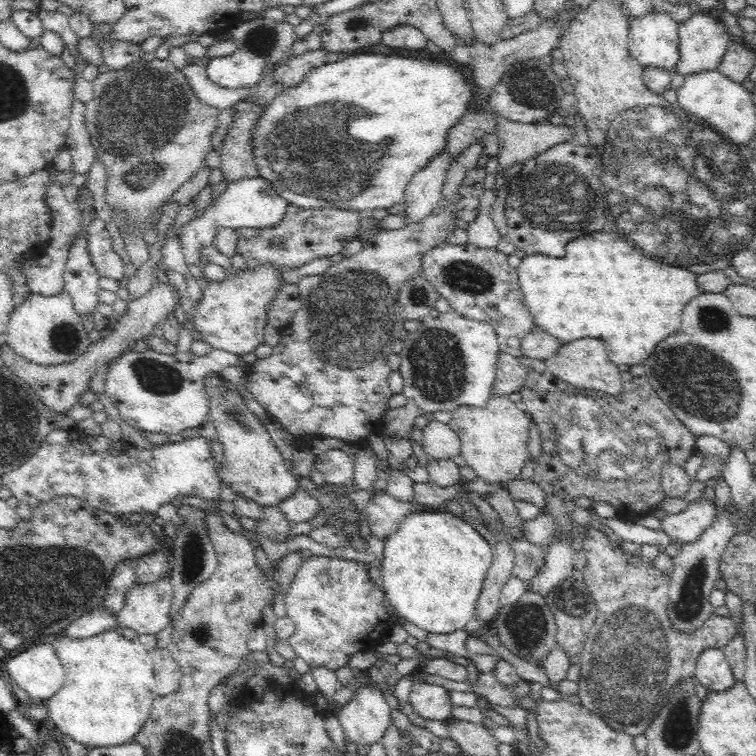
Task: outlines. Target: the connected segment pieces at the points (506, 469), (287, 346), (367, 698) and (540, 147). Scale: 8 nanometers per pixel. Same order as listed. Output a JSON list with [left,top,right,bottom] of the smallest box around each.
[[448,395,530,485],[246,143,482,446],[338,683,391,746],[491,113,574,174]]

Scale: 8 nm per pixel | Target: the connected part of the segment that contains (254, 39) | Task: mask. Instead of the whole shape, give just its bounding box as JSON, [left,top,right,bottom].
[205,16,297,90]

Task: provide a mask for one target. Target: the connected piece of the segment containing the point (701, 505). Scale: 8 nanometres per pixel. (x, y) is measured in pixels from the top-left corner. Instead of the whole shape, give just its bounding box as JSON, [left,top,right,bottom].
[661,496,717,544]

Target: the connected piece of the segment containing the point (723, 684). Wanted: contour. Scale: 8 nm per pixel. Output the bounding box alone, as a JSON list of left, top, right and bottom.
[695,647,736,692]

